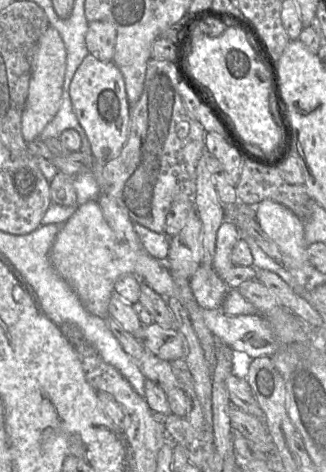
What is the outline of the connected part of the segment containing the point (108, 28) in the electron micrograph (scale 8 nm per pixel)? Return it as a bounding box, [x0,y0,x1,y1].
[85,21,116,61]

